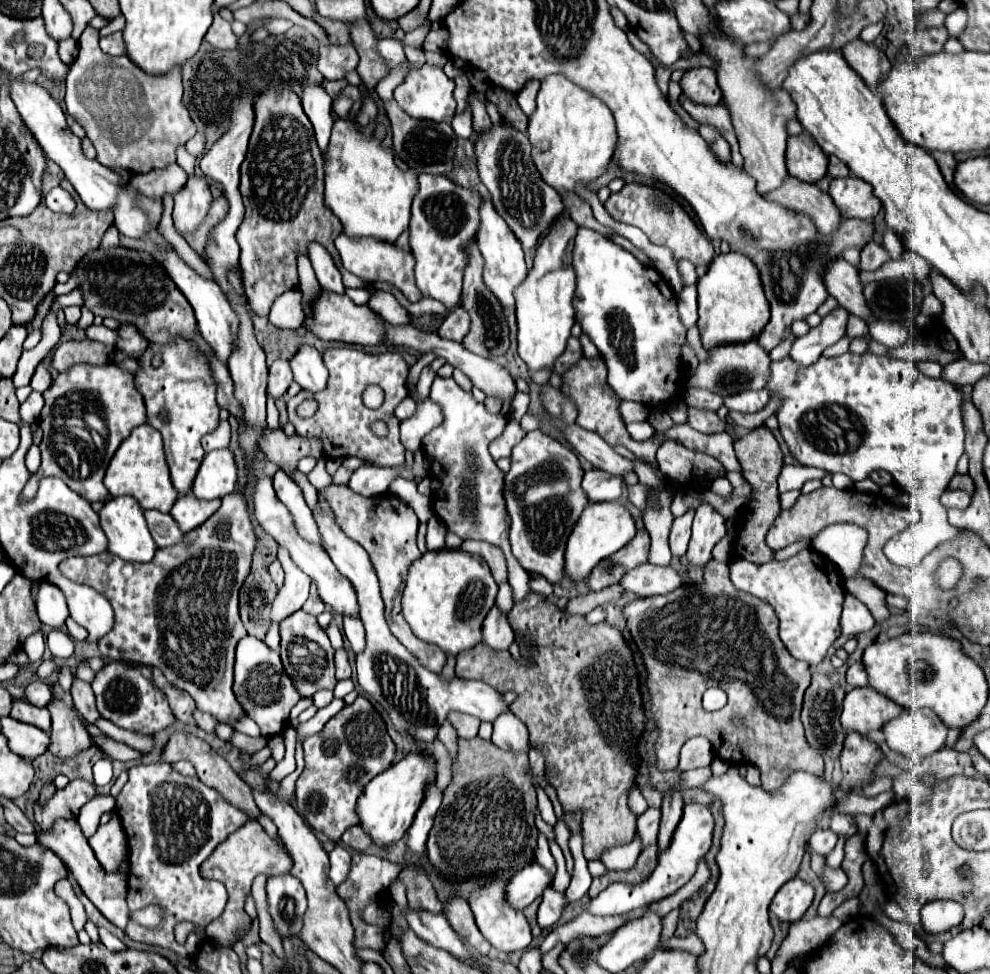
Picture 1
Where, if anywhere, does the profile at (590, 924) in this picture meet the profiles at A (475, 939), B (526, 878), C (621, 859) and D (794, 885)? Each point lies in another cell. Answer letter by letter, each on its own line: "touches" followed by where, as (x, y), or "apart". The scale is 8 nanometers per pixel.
A: apart
B: apart
C: apart
D: apart

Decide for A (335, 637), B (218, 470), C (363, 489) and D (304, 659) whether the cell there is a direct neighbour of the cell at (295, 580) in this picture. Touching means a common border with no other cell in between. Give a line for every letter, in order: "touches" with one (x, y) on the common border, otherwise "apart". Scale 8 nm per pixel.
A: apart
B: apart
C: apart
D: touches (290, 614)

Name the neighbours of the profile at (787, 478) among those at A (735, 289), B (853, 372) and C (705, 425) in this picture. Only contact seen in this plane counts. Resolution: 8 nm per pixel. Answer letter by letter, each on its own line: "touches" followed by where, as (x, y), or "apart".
A: apart
B: touches (814, 466)
C: apart

